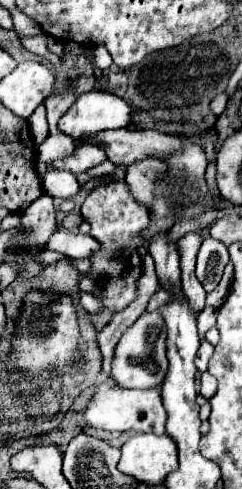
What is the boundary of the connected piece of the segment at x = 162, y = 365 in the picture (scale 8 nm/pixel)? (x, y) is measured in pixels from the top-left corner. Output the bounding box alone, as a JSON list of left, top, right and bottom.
[113,311,167,389]

